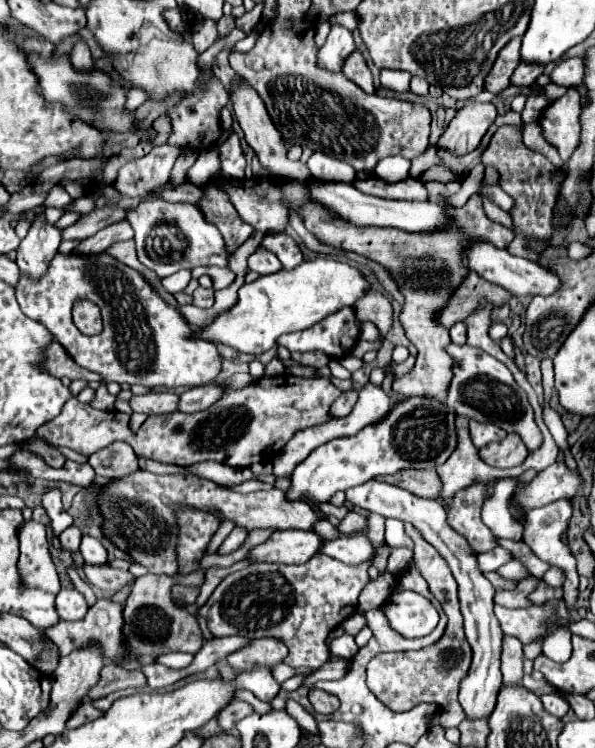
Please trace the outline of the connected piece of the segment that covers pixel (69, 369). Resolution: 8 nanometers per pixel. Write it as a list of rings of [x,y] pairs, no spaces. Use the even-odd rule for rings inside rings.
[[[54,341],[46,351],[48,351],[48,353],[46,353],[46,371],[48,371],[50,375],[54,375],[54,377],[58,377],[58,379],[68,377],[70,381],[74,381],[74,379],[86,379],[86,381],[89,382],[102,382],[102,377],[98,373],[86,371],[86,369],[82,369],[80,365],[76,365],[76,363],[68,357],[68,353],[64,351],[64,347],[62,347],[58,341]]]

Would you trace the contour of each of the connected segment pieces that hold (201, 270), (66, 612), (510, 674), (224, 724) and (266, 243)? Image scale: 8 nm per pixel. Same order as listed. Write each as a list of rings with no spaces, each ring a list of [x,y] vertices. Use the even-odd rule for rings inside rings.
[[[196,267],[192,271],[192,275],[194,275],[194,279],[198,279],[200,275],[208,275],[212,279],[214,289],[224,289],[230,283],[234,283],[234,279],[236,279],[236,275],[230,269],[216,269],[216,267]]]
[[[62,589],[56,595],[56,611],[64,621],[78,621],[86,615],[88,603],[84,595],[78,593],[76,589]]]
[[[504,637],[504,651],[502,651],[502,675],[508,683],[522,681],[522,643],[516,637]]]
[[[232,701],[228,707],[224,707],[220,713],[218,713],[218,725],[224,729],[224,731],[232,731],[234,723],[244,719],[246,715],[252,713],[252,707],[242,703],[242,701]]]
[[[286,233],[266,235],[266,237],[260,241],[260,247],[274,249],[274,255],[280,259],[280,263],[282,263],[286,269],[292,269],[292,267],[296,267],[296,265],[300,265],[300,263],[304,261],[298,243],[296,243],[290,235],[286,235]]]

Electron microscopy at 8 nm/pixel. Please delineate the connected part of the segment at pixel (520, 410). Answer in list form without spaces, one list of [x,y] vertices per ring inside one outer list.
[[[450,343],[446,349],[454,359],[454,379],[448,391],[446,405],[456,413],[466,413],[468,419],[476,419],[480,423],[494,423],[506,433],[518,433],[524,441],[526,449],[532,453],[542,445],[542,433],[534,421],[534,409],[528,403],[528,395],[518,383],[514,381],[512,373],[504,363],[494,359],[492,355],[484,353],[482,349],[470,345],[454,345]]]

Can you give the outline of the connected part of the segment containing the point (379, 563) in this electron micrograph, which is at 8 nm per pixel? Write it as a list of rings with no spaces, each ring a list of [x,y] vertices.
[[[386,541],[382,543],[382,547],[380,547],[380,555],[372,561],[372,565],[378,569],[378,573],[380,575],[384,575],[388,569],[386,569],[386,565],[388,565],[388,551],[390,551],[390,547],[386,545]]]

